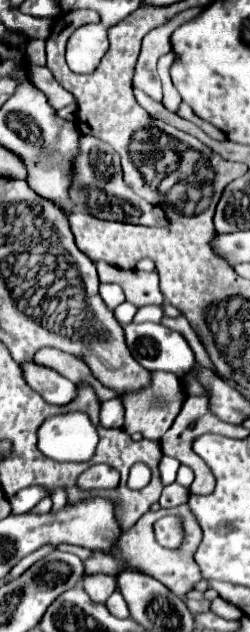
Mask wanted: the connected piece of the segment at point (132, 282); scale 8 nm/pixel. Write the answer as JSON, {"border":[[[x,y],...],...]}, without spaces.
{"border":[[[98,262],[96,268],[98,268],[100,283],[114,282],[114,284],[120,284],[120,288],[124,290],[126,301],[134,304],[137,308],[163,303],[164,298],[158,285],[156,272],[120,270],[108,262]]]}

